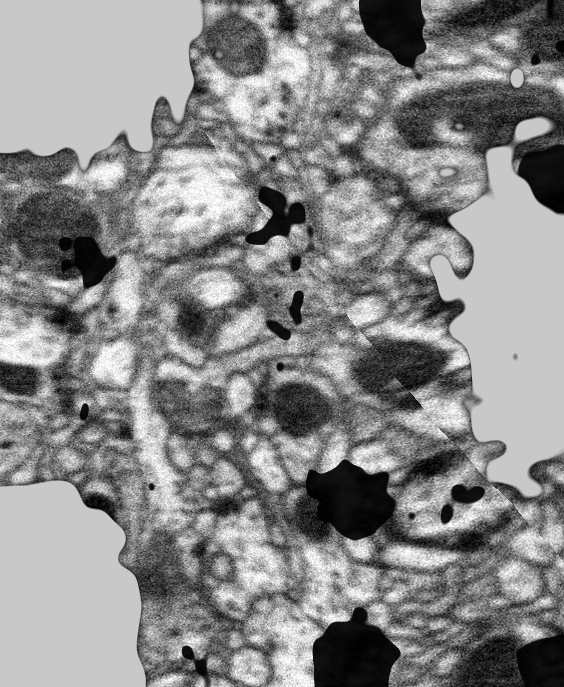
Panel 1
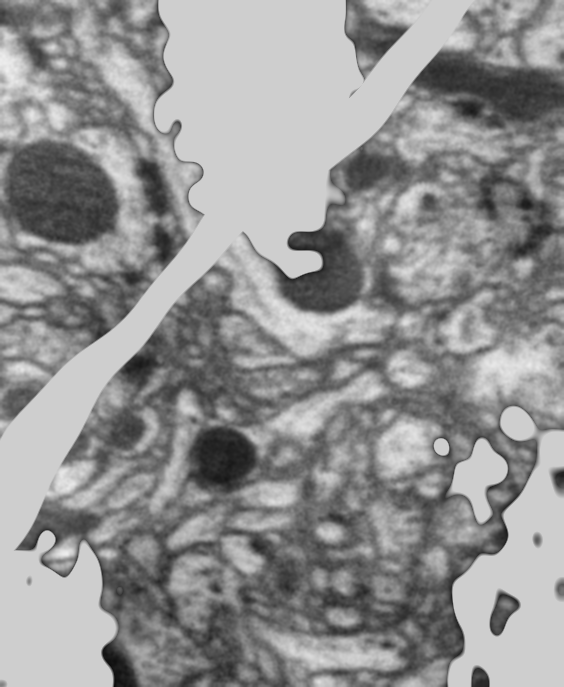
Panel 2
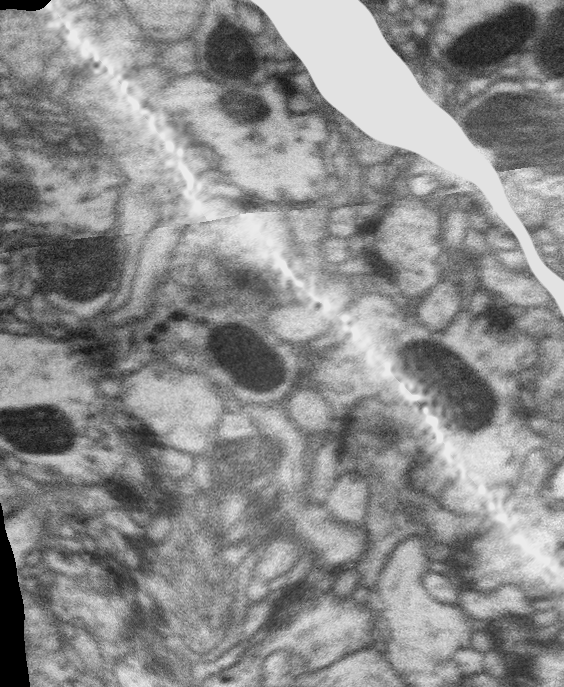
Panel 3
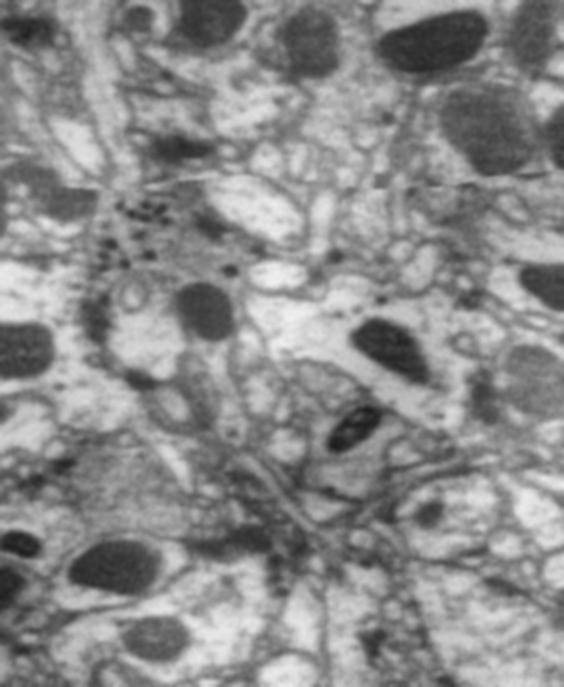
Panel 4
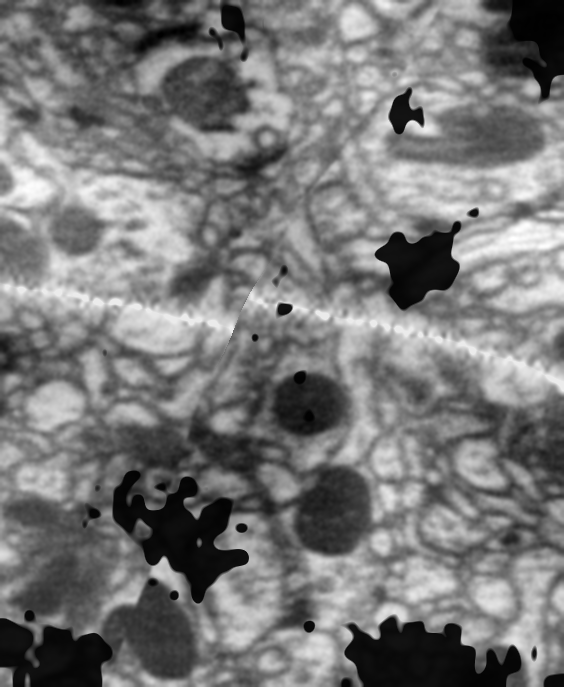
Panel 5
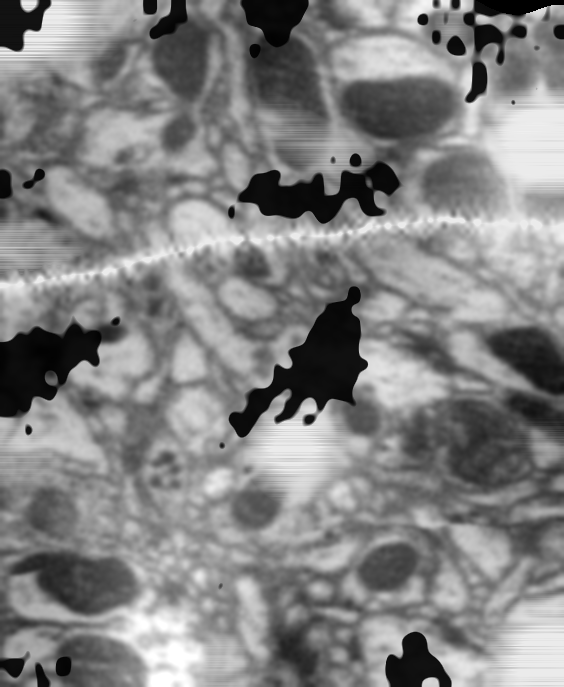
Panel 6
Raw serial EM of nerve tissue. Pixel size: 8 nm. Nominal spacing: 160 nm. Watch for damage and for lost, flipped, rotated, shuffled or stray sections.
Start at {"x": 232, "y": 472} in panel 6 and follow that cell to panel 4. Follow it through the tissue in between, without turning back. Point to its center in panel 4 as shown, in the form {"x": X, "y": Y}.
{"x": 289, "y": 446}

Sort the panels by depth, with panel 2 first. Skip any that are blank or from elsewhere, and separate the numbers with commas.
2, 5, 1, 3, 4, 6

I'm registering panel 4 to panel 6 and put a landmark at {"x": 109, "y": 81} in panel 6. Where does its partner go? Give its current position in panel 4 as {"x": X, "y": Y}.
{"x": 131, "y": 49}

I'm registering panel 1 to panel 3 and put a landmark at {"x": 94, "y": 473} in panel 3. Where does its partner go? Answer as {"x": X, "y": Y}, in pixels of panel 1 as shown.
{"x": 61, "y": 414}

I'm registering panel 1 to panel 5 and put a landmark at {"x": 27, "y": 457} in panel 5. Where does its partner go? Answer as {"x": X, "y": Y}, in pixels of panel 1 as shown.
{"x": 65, "y": 421}

